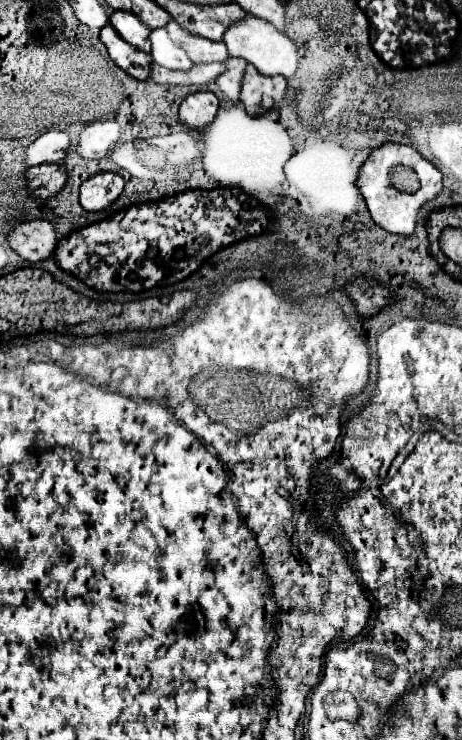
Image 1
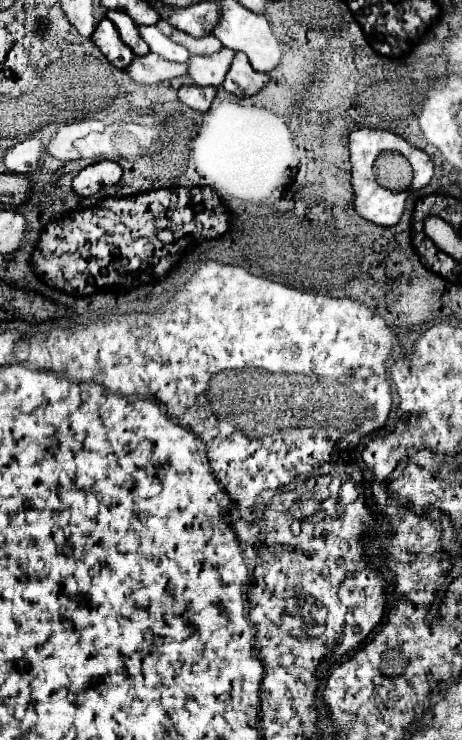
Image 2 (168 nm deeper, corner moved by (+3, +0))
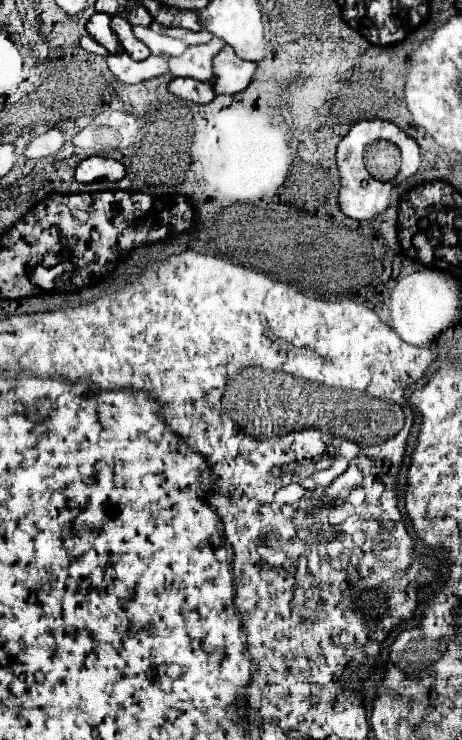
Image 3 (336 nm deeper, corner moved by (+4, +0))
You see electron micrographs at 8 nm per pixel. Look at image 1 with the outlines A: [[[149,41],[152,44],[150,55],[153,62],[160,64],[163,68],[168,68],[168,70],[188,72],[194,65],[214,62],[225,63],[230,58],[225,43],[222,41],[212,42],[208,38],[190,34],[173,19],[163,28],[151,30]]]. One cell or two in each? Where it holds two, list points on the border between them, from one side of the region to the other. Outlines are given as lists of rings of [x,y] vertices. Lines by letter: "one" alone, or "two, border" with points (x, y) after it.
A: two, border (164, 27), (168, 37), (186, 53), (194, 64)

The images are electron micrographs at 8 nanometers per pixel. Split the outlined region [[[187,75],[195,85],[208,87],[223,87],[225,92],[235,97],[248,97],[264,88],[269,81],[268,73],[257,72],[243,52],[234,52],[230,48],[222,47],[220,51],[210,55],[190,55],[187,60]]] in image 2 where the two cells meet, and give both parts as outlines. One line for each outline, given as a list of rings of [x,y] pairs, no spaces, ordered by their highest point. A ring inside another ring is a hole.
[[[227,47],[210,55],[190,55],[187,60],[187,75],[195,85],[222,87],[234,55],[235,52]]]
[[[235,52],[230,69],[222,84],[223,90],[235,97],[248,97],[264,88],[269,81],[268,73],[257,72],[243,52]]]

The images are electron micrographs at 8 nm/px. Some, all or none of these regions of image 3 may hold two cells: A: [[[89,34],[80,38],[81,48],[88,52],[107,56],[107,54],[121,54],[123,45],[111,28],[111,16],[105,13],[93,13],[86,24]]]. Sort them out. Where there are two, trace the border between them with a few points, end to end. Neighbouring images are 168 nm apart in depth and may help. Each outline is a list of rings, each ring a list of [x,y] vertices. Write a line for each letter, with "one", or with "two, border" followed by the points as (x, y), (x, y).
A: two, border (88, 34), (99, 43), (108, 53)

